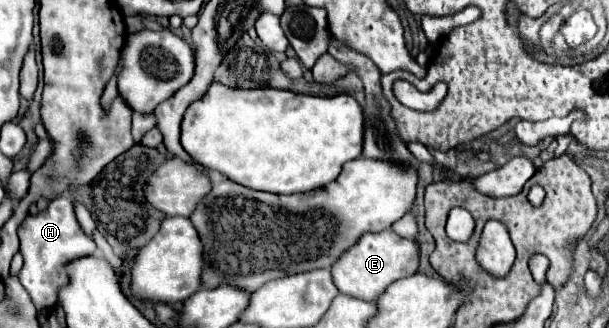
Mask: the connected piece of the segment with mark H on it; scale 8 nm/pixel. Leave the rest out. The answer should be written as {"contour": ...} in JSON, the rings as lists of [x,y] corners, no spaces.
{"contour":[[[71,192],[53,198],[45,212],[39,212],[37,216],[27,216],[19,228],[19,240],[21,240],[21,254],[25,260],[23,270],[19,272],[19,280],[29,292],[37,310],[47,310],[57,306],[57,288],[65,284],[61,270],[67,262],[71,262],[73,258],[97,254],[97,246],[93,238],[89,238],[81,230],[75,218]]]}

